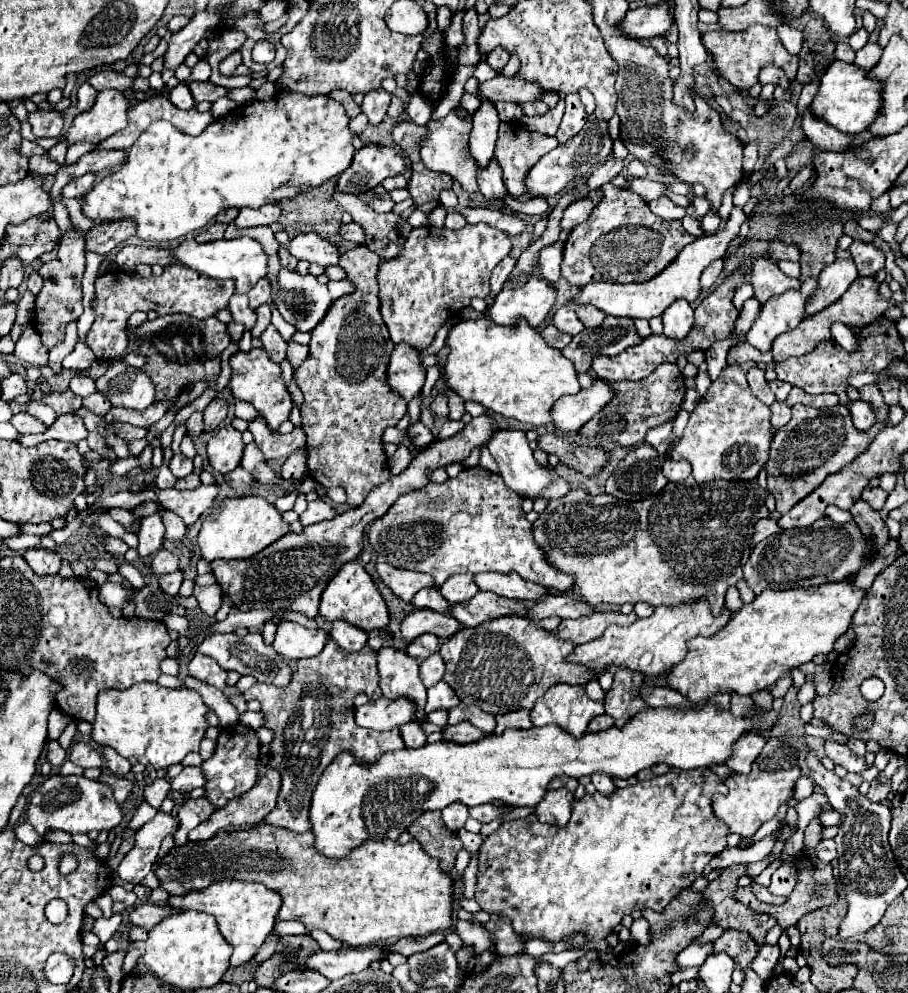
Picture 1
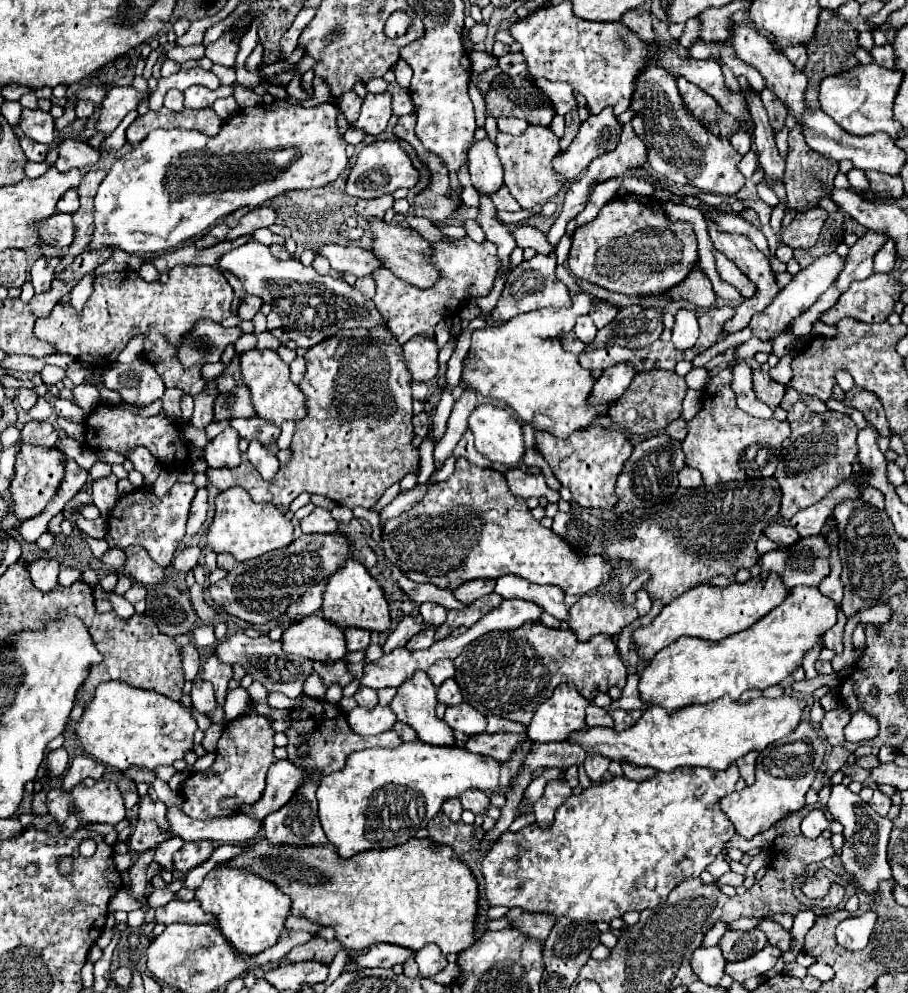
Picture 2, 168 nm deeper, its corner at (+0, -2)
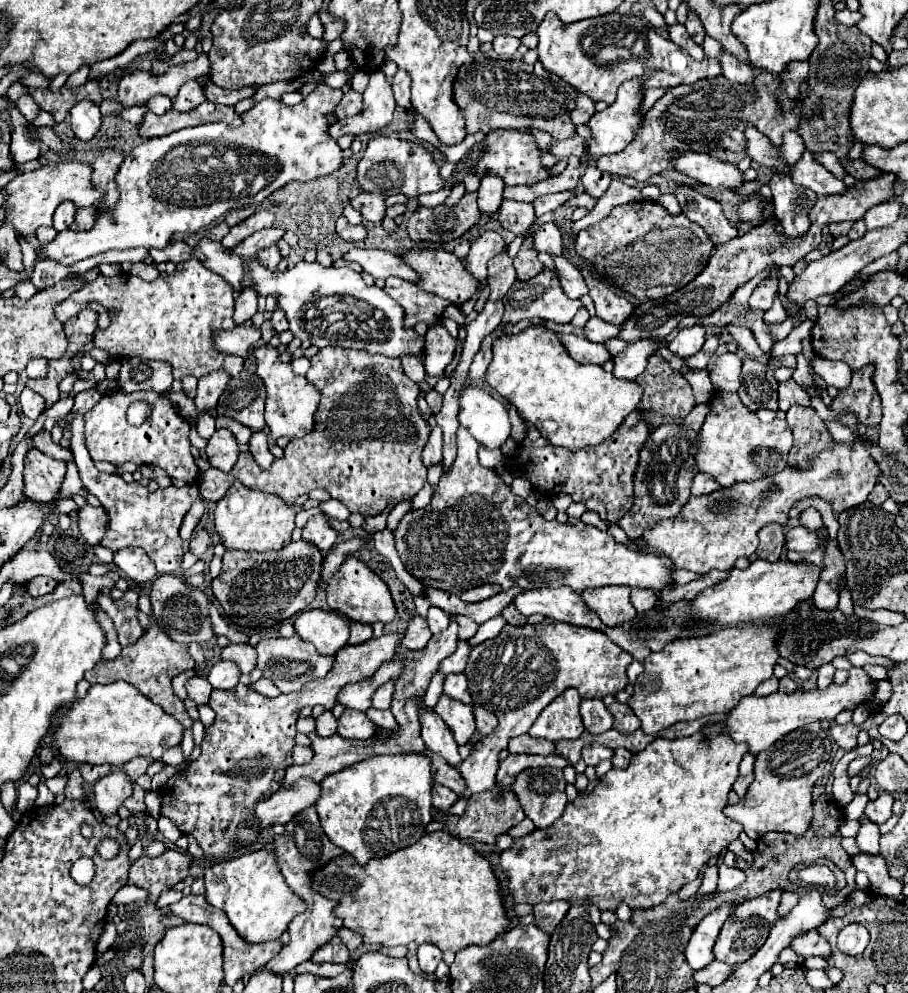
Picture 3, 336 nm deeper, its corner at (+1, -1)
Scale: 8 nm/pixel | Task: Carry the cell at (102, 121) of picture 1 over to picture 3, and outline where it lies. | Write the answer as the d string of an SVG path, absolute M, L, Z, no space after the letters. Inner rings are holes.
M200 53L200 57L192 63L174 65L162 75L154 75L152 71L134 71L122 77L118 87L118 101L124 107L132 107L148 101L152 95L176 97L176 93L186 81L208 73L210 73L210 61L206 53Z

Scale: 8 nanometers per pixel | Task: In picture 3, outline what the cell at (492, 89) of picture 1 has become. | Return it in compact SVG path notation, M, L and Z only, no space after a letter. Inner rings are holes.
M580 93L578 99L576 99L576 109L572 111L572 121L574 121L574 125L588 125L590 117L596 113L594 105L596 105L596 103L594 103L588 95Z

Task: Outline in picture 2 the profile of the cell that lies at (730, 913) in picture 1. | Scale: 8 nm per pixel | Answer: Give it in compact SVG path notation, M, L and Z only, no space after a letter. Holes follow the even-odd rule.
M759 920L757 928L759 928L761 932L765 932L769 944L777 946L781 952L789 950L789 946L791 946L791 934L789 934L787 930L783 930L781 924L777 924L777 922L773 922L773 920Z

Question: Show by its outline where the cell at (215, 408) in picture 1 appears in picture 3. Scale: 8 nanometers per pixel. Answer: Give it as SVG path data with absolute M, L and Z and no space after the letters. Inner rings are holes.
M242 369L242 373L238 377L234 377L228 387L224 389L224 393L220 395L220 401L218 401L218 415L226 415L226 417L232 417L236 421L240 421L242 425L250 427L252 431L262 431L266 427L264 423L264 381L260 381L260 377L254 373L254 371L248 371L248 369Z

